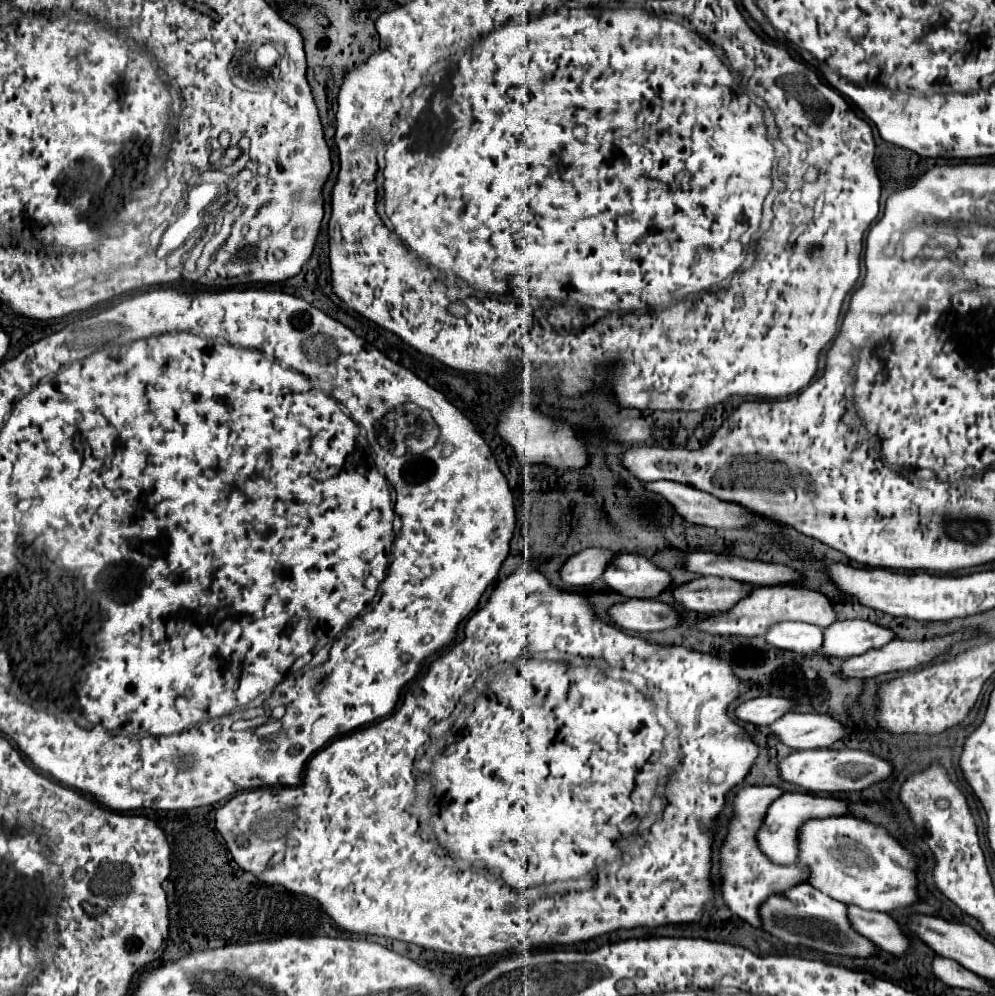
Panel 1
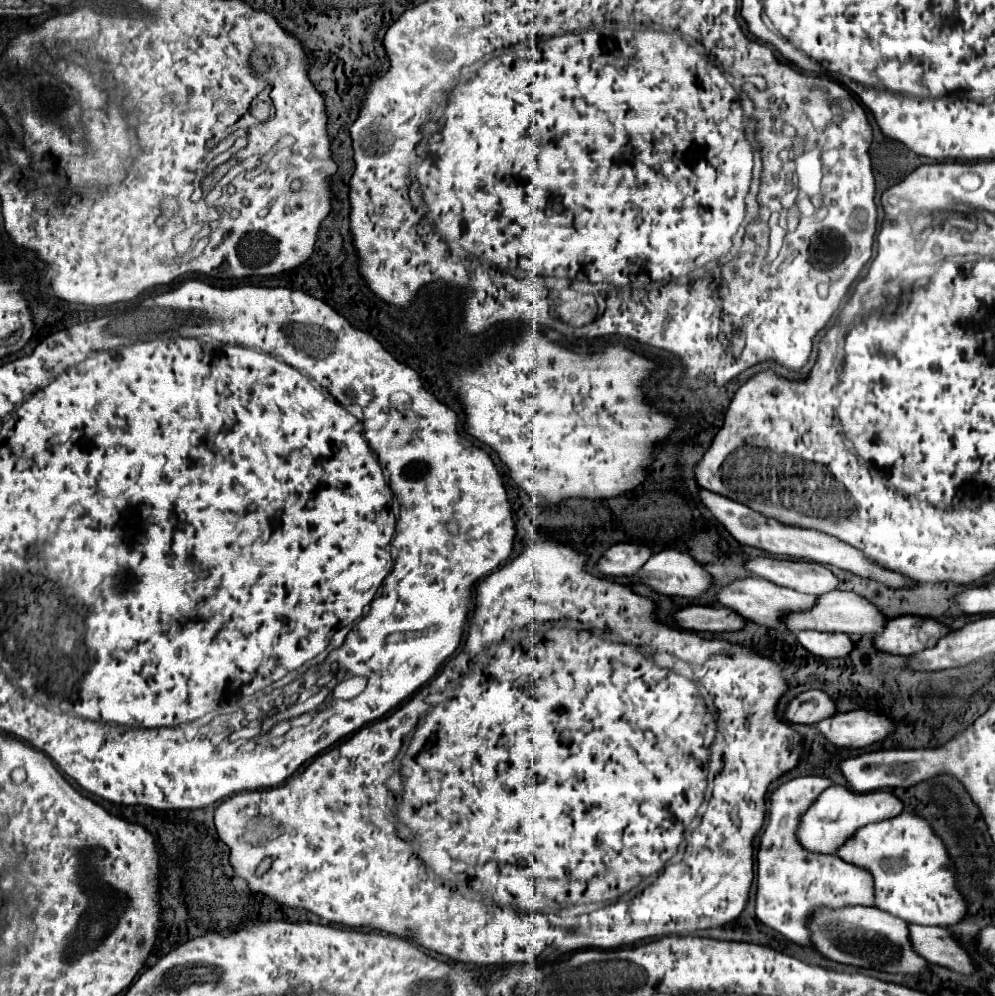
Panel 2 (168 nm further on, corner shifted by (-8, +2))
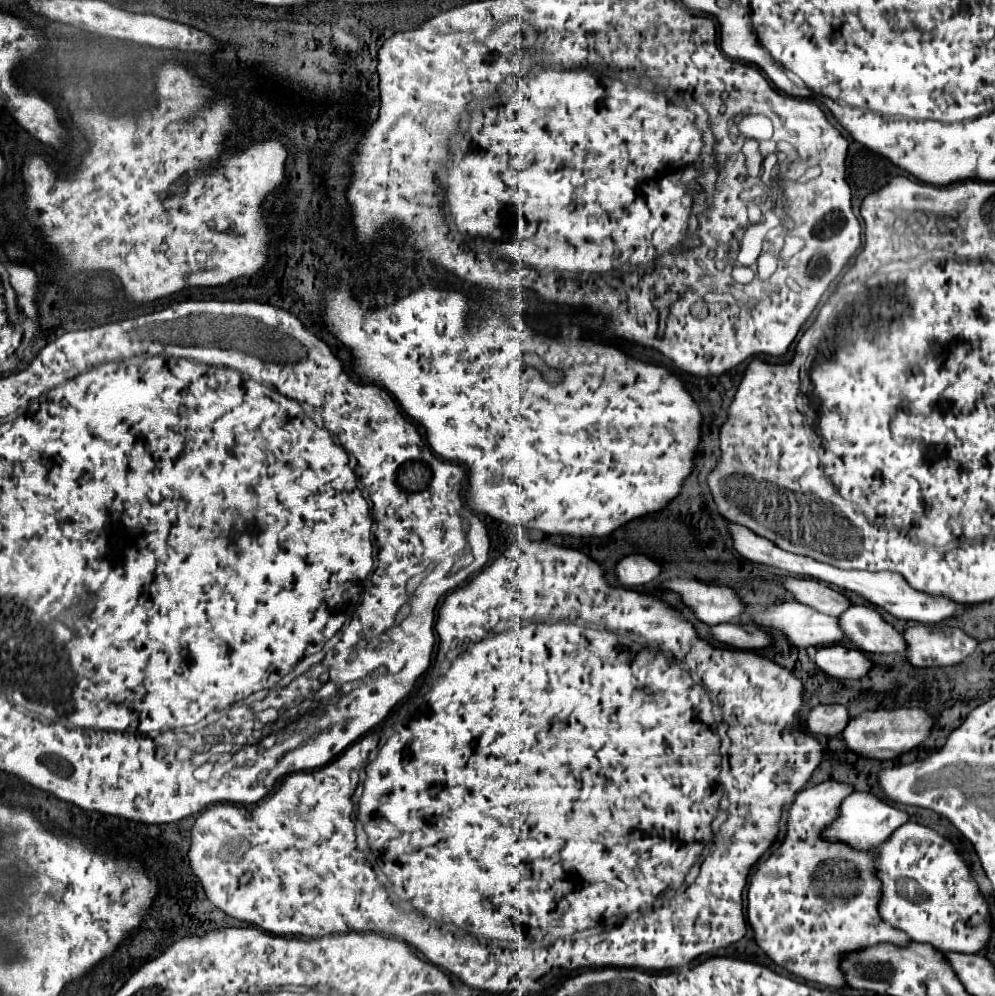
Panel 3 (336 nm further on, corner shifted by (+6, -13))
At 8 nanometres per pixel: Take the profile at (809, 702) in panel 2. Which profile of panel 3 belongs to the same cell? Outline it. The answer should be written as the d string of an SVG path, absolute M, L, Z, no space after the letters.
M820 705L808 713L806 727L814 735L834 737L846 729L848 721L850 715L844 705Z

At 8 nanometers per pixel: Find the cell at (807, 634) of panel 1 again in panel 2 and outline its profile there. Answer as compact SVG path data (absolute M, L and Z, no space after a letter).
M804 630L796 638L808 652L812 652L814 656L822 656L822 658L846 656L852 650L852 642L844 634L826 634L826 632L816 632L816 630Z

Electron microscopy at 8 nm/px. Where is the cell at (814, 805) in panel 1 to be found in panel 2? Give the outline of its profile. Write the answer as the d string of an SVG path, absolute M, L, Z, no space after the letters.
M830 786L800 816L796 838L800 840L800 846L808 852L832 854L858 828L862 828L870 822L880 822L880 820L894 818L900 812L902 812L902 802L890 792L864 792L864 794L858 794L858 792L854 792L846 786Z

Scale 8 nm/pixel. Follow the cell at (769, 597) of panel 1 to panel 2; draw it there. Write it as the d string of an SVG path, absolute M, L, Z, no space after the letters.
M832 590L826 592L824 596L818 596L812 608L806 610L796 610L796 612L786 612L782 618L782 626L790 632L800 632L800 630L820 630L820 632L844 632L852 638L860 638L872 632L878 632L880 626L886 622L886 618L872 606L868 600L854 592L842 592L842 590Z

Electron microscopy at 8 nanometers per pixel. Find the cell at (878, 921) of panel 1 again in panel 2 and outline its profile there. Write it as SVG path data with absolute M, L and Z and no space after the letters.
M908 924L912 950L926 962L952 968L960 974L972 974L974 966L966 950L952 938L952 932L938 926Z

